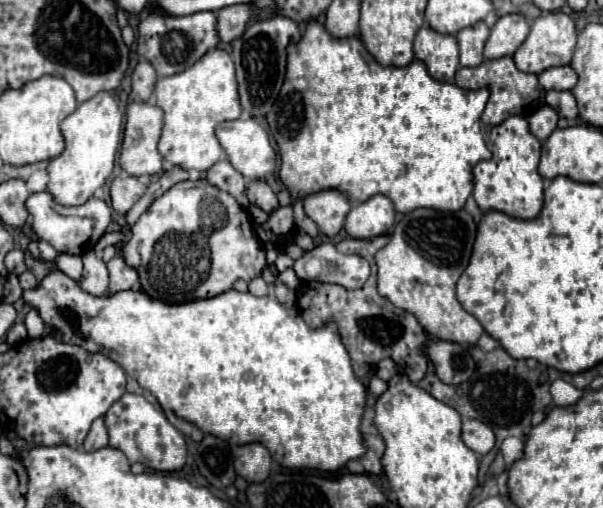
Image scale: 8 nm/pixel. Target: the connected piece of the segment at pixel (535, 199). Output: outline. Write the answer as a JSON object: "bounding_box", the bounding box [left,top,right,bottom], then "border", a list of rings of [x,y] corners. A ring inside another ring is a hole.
{"bounding_box":[473,116,543,220],"border":[[[509,116],[505,122],[497,124],[489,134],[489,150],[493,158],[473,168],[473,198],[479,210],[499,210],[521,220],[535,218],[543,206],[543,180],[537,174],[541,142],[529,134],[527,120],[523,116]]]}

